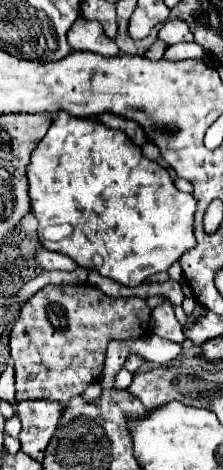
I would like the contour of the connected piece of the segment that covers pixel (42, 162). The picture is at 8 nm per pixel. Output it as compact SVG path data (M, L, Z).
M59 112L45 138L33 150L27 176L31 210L39 222L38 232L42 233L47 226L62 222L71 224L75 230L75 234L65 238L65 242L43 242L43 246L69 256L77 262L77 266L89 270L103 264L99 268L101 276L123 286L137 286L151 274L167 270L195 244L193 216L197 200L193 194L179 192L169 172L157 162L147 160L141 154L141 148L129 142L121 130L101 126L91 118L73 118L67 112Z

